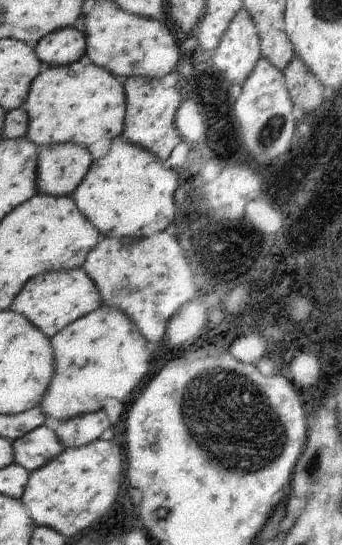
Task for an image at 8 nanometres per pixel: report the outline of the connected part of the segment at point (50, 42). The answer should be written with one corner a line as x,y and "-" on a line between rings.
78,29
50,33
36,46
38,58
51,67
74,65
87,56
87,38

